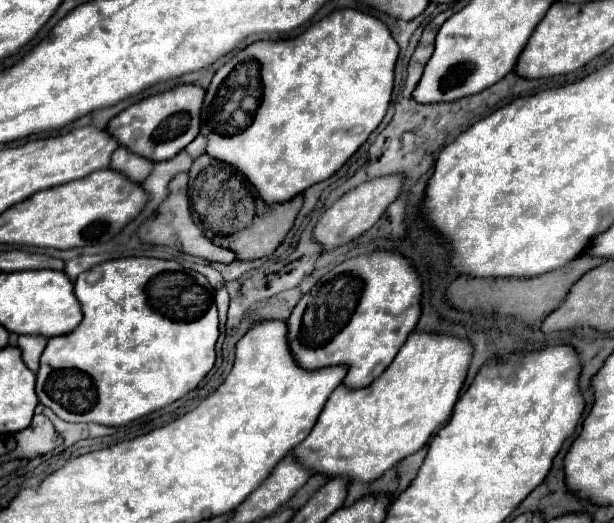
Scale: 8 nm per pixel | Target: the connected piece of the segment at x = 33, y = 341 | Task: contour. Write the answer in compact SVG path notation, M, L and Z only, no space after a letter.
M19 336L19 348L23 352L23 360L33 374L37 374L39 370L39 358L45 346L47 346L47 338L43 336Z

